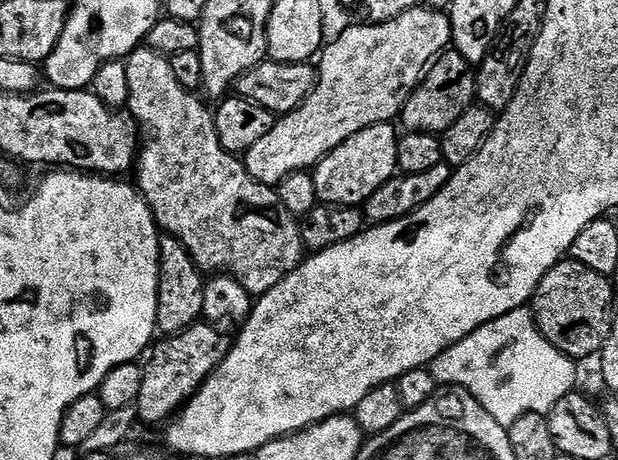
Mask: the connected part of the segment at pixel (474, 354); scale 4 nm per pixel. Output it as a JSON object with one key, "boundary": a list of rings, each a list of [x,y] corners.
{"boundary":[[[521,308],[482,324],[470,336],[448,346],[432,361],[430,369],[441,387],[465,390],[507,428],[518,416],[547,416],[562,396],[573,393],[576,366],[542,336],[531,309]]]}

